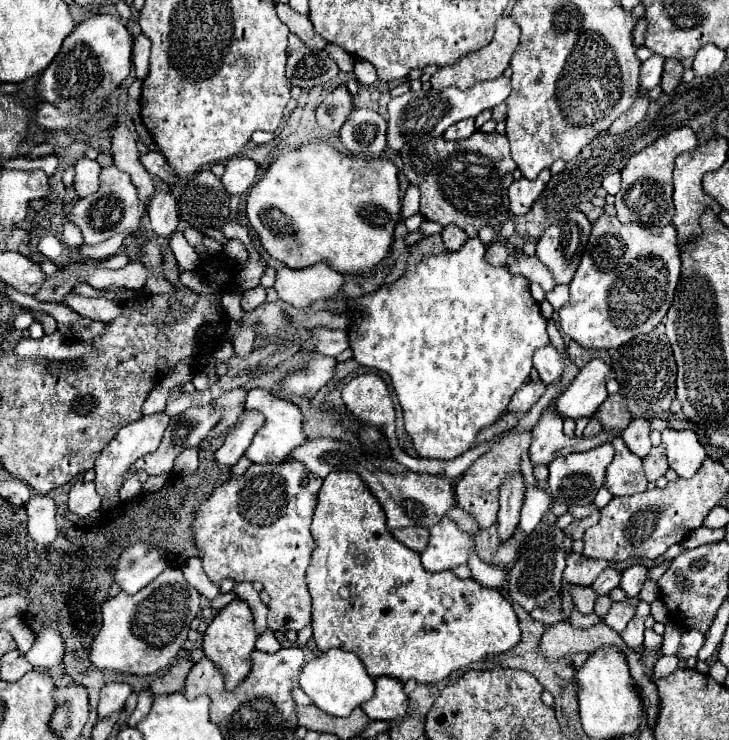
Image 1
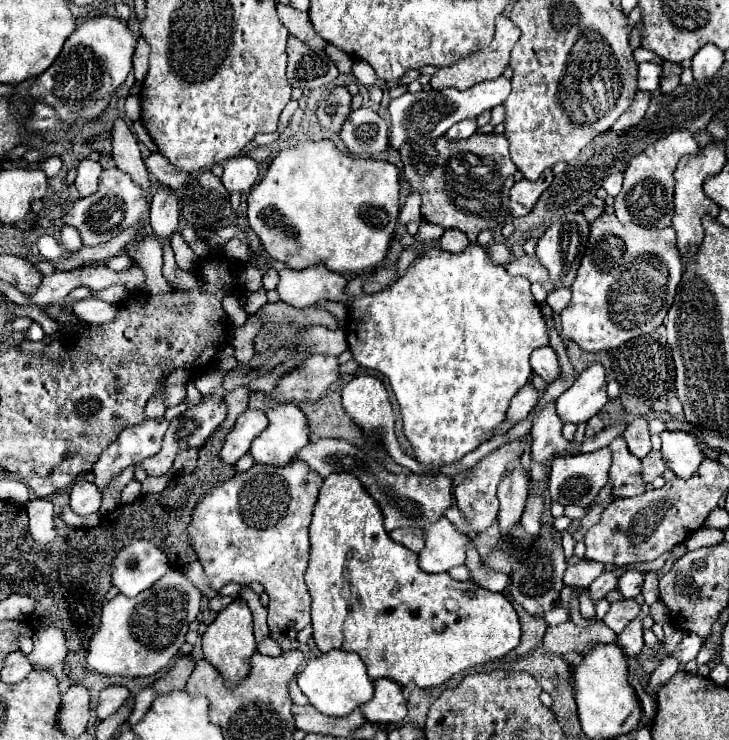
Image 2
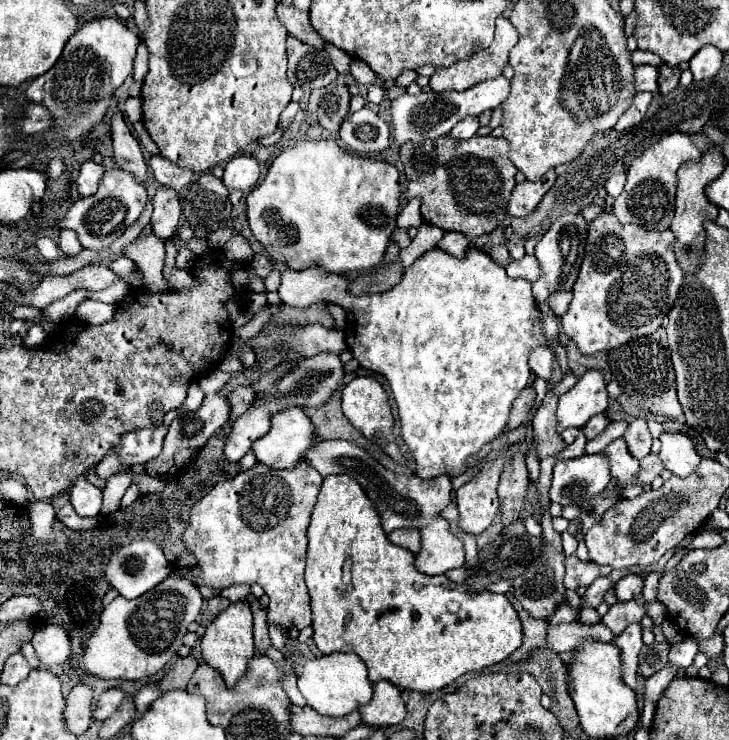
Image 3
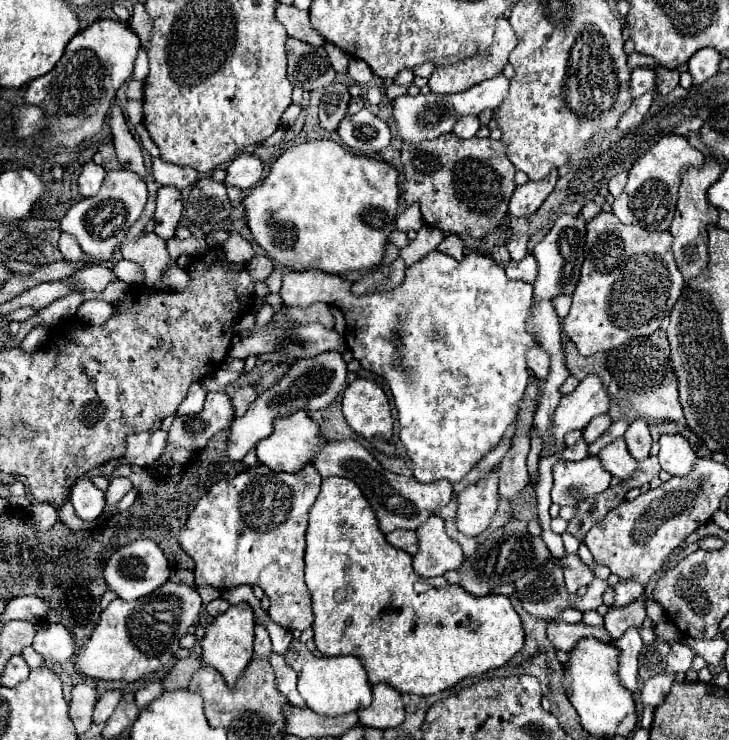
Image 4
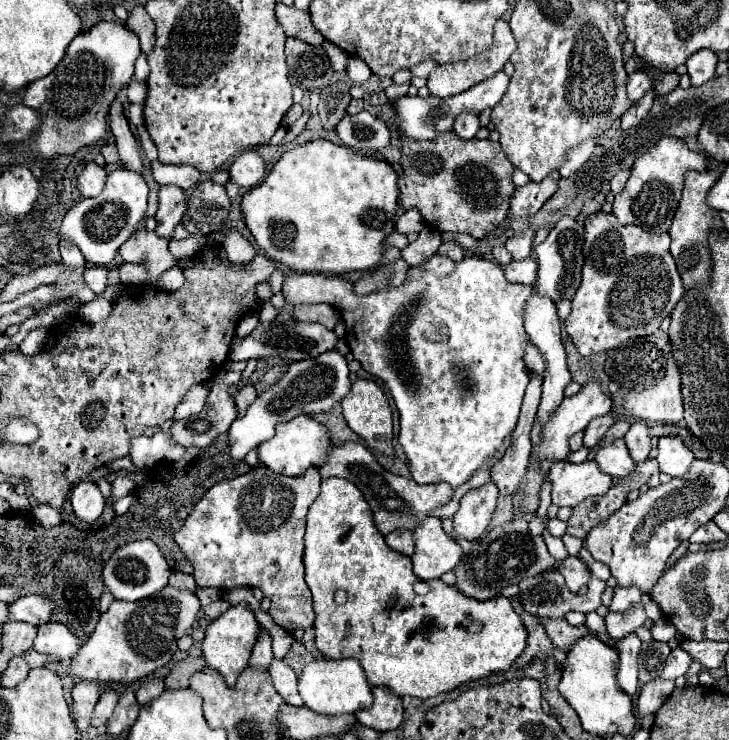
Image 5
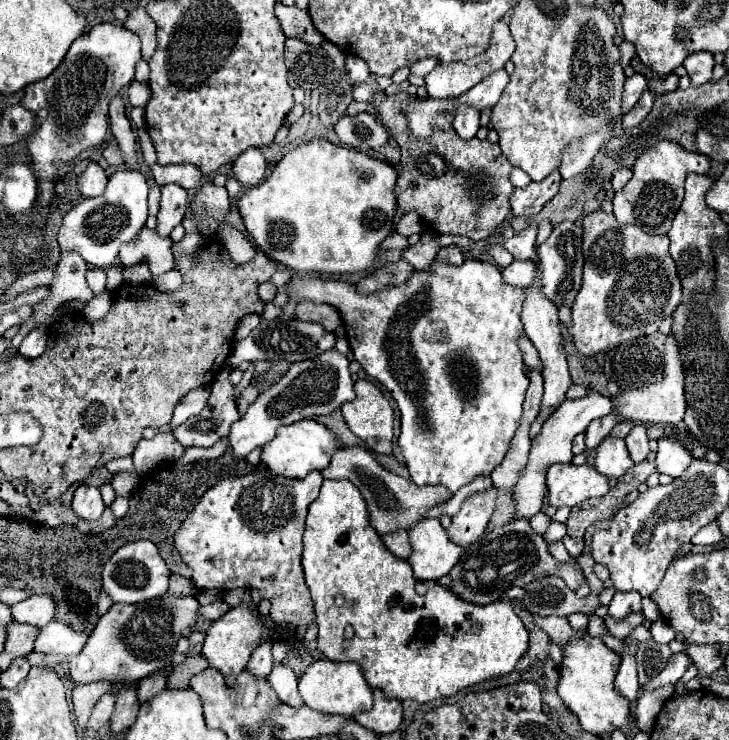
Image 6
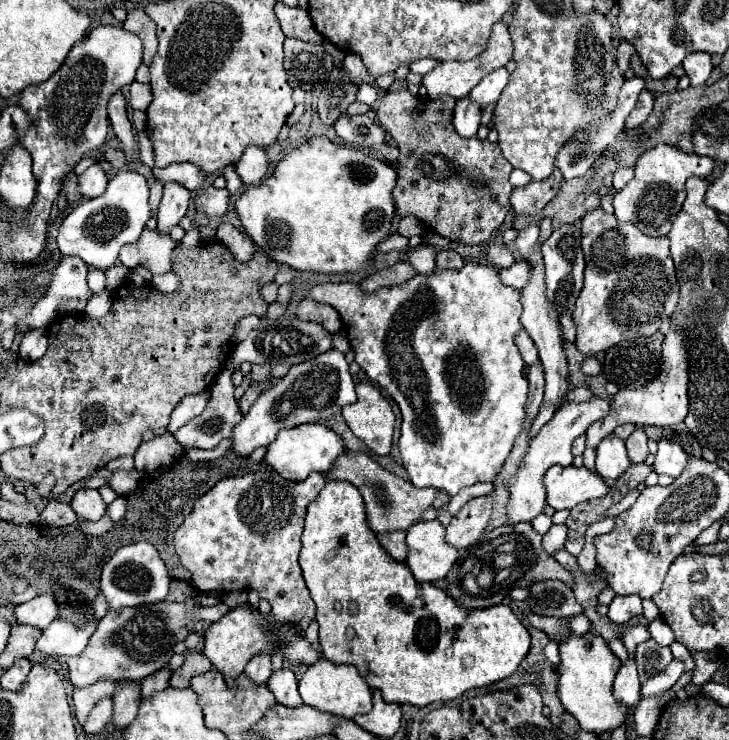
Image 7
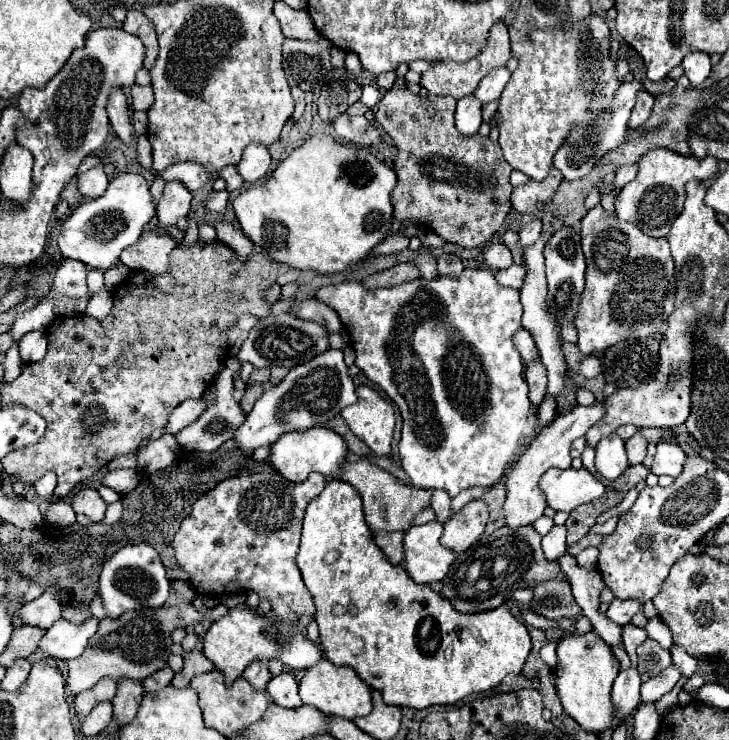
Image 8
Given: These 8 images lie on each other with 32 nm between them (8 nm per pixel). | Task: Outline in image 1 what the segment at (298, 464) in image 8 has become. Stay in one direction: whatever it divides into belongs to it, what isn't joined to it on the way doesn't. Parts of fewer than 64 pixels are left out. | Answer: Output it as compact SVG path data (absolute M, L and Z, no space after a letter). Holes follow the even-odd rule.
M252 388L246 394L246 410L258 410L266 418L264 426L256 432L256 436L252 438L252 444L244 452L244 456L248 460L252 460L254 464L270 464L270 462L280 464L280 462L284 462L288 458L288 454L294 448L304 444L306 436L302 432L302 412L290 400L276 398L274 394L270 394L268 390L262 390L262 388Z

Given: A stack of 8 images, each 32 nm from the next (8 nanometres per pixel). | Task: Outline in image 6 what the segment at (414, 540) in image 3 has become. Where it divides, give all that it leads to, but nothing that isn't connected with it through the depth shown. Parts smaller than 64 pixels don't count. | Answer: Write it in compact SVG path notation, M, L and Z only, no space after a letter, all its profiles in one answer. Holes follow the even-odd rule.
M396 530L392 534L384 534L382 540L384 540L386 548L400 558L408 558L412 552L410 540L408 540L408 530Z

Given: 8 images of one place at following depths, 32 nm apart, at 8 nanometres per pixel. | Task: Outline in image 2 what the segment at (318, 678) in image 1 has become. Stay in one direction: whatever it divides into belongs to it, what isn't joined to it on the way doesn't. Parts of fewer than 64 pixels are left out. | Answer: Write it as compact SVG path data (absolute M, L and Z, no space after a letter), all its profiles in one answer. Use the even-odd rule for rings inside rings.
M332 650L310 660L298 674L298 686L310 698L310 704L328 716L348 716L374 696L374 682L368 678L364 662L358 654L344 650Z

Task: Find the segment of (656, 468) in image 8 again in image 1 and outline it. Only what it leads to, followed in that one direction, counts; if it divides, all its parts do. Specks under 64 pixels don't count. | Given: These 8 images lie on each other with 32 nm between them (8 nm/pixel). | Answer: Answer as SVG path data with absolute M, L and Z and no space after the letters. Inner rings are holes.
M670 430L662 432L662 442L666 444L668 464L680 478L692 478L702 462L708 458L704 446L700 444L694 430Z

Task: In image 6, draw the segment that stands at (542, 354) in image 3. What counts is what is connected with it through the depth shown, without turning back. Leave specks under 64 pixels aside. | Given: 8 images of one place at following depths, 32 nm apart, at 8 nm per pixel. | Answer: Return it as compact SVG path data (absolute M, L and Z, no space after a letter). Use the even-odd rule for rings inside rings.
M526 336L520 340L520 348L522 348L522 354L524 354L524 364L526 364L528 368L532 368L532 370L542 370L540 356L538 356L534 344L532 344Z

